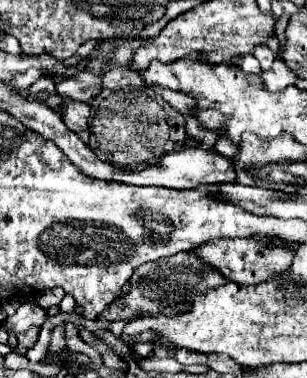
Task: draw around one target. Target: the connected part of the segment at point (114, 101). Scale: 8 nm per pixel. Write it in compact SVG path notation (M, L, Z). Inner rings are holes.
M121 88L101 92L91 102L91 140L89 146L99 160L121 170L145 170L157 164L165 152L181 152L187 144L185 118L151 88Z

